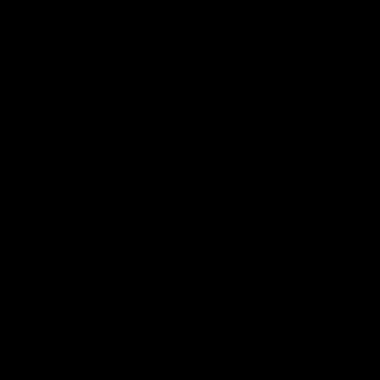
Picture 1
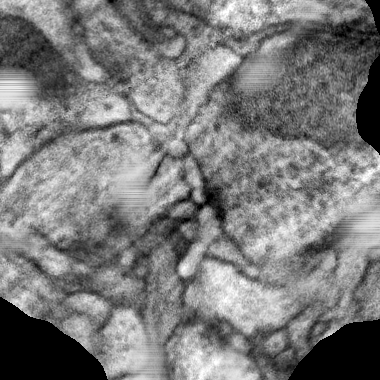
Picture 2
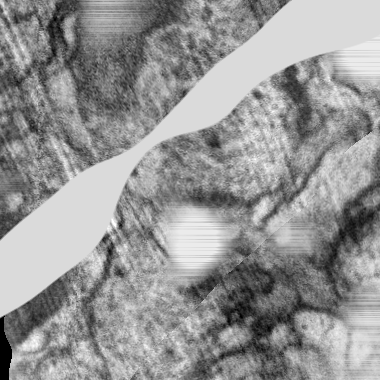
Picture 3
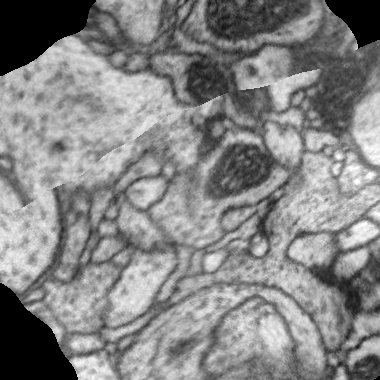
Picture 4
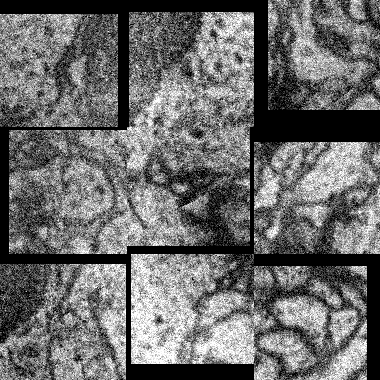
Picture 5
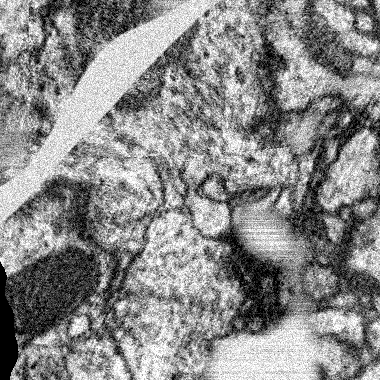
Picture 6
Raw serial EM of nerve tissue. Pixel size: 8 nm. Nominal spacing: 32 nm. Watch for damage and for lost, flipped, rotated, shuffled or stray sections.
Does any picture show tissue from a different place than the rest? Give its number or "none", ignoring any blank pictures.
4

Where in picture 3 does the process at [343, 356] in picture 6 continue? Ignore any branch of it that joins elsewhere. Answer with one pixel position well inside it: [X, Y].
[313, 373]

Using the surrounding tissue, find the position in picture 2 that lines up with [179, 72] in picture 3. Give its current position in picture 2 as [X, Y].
[293, 167]

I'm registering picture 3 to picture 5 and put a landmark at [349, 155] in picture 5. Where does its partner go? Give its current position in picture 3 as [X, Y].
[364, 148]

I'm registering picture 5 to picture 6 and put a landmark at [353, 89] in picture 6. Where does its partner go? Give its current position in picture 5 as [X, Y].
[357, 71]

